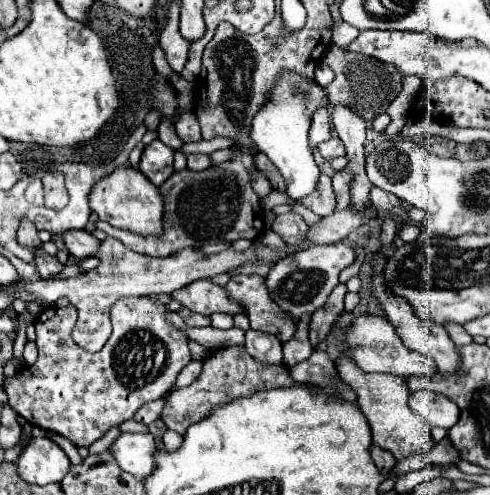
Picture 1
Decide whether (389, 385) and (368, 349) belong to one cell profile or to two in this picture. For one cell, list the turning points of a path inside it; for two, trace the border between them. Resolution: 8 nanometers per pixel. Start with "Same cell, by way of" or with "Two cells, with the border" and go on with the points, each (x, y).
Two cells, with the border (346, 350), (349, 353), (349, 357), (359, 366), (359, 369), (371, 373), (393, 374), (394, 376), (401, 376), (406, 379)

